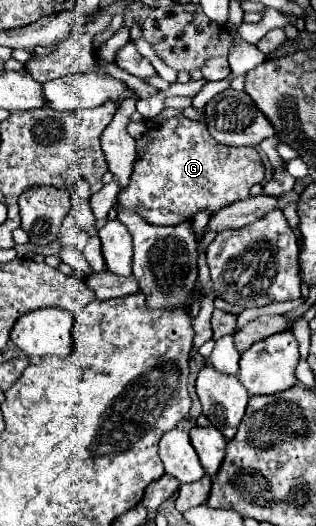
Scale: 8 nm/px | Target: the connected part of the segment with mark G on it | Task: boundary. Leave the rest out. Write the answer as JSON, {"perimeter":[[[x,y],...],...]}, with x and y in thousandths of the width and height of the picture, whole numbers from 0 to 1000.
{"perimeter":[[[547,221],[509,232],[503,243],[478,259],[484,259],[484,270],[434,300],[421,316],[408,354],[389,365],[377,365],[377,376],[370,376],[370,392],[434,399],[434,407],[459,414],[472,426],[491,426],[491,430],[573,426],[573,422],[611,418],[611,411],[649,395],[674,407],[699,399],[706,392],[725,392],[763,376],[782,376],[794,354],[813,346],[832,346],[839,319],[832,319],[813,281],[687,274],[687,266],[674,266],[674,259],[661,255],[642,232],[617,232],[585,221]]]}

